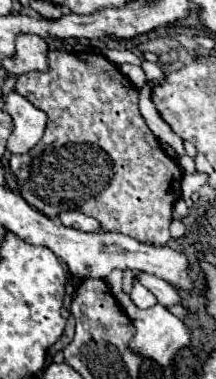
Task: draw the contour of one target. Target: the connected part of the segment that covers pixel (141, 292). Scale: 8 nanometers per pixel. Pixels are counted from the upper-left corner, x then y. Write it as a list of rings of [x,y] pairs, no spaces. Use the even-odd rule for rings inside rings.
[[[134,281],[132,301],[134,301],[134,303],[136,303],[136,307],[140,307],[140,309],[148,309],[148,307],[152,307],[152,305],[156,305],[156,303],[158,303],[158,301],[154,299],[154,295],[152,295],[146,287],[142,287],[138,281]]]

